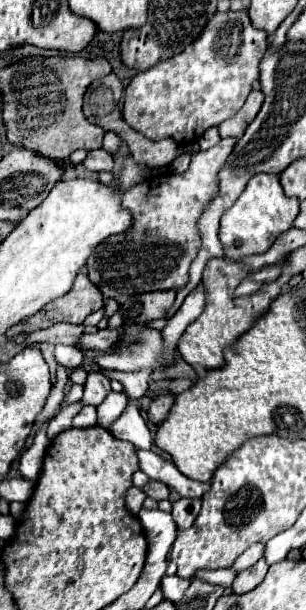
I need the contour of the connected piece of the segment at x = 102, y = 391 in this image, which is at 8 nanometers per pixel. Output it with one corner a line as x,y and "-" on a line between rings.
89,372
87,384
85,384
85,392
81,398
81,404
87,406
99,406
105,400
105,394
111,391
110,380
101,374
101,372

